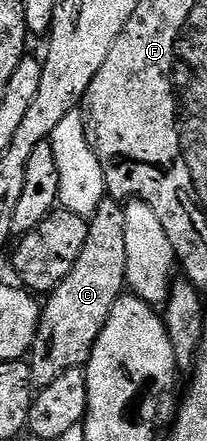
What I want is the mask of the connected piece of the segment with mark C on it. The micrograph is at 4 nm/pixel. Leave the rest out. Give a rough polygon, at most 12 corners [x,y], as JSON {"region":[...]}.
{"region":[[124,208],[88,218],[75,267],[44,298],[34,386],[80,369],[126,292]]}

